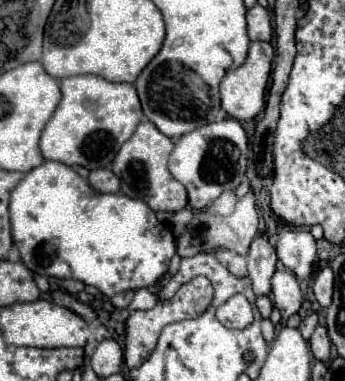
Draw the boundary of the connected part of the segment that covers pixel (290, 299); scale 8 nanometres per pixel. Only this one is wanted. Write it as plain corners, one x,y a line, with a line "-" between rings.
277,270
275,272
275,276
273,276
273,292
271,294
273,294
275,306
281,310
283,320
297,314
297,310
301,308
303,292
299,288
299,282
297,282
295,274
291,274
289,270

